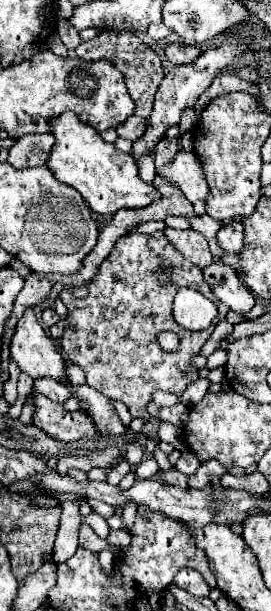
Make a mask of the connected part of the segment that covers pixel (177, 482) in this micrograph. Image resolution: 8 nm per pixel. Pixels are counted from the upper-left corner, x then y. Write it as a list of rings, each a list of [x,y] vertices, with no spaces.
[[[170,470],[170,472],[158,472],[160,474],[160,478],[166,482],[166,484],[172,484],[172,486],[180,486],[180,488],[184,488],[184,490],[190,490],[190,486],[188,486],[188,476],[184,476],[184,474],[180,474],[178,470]]]

